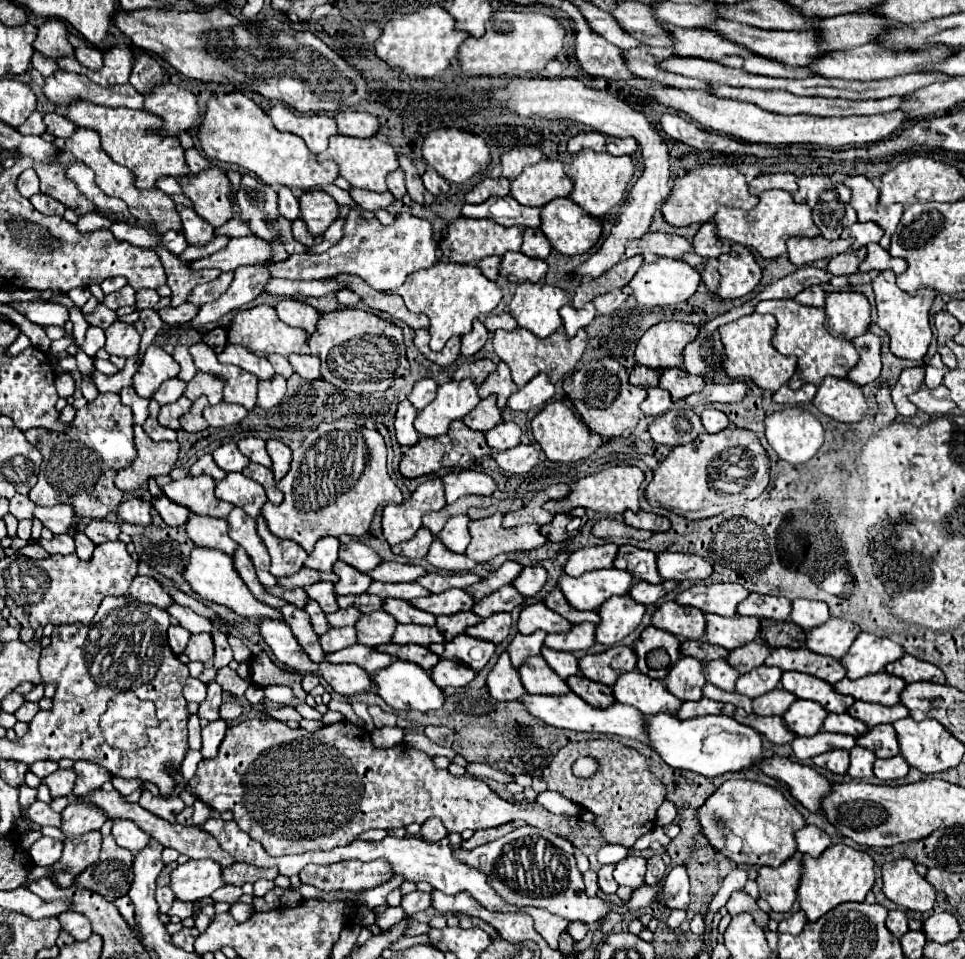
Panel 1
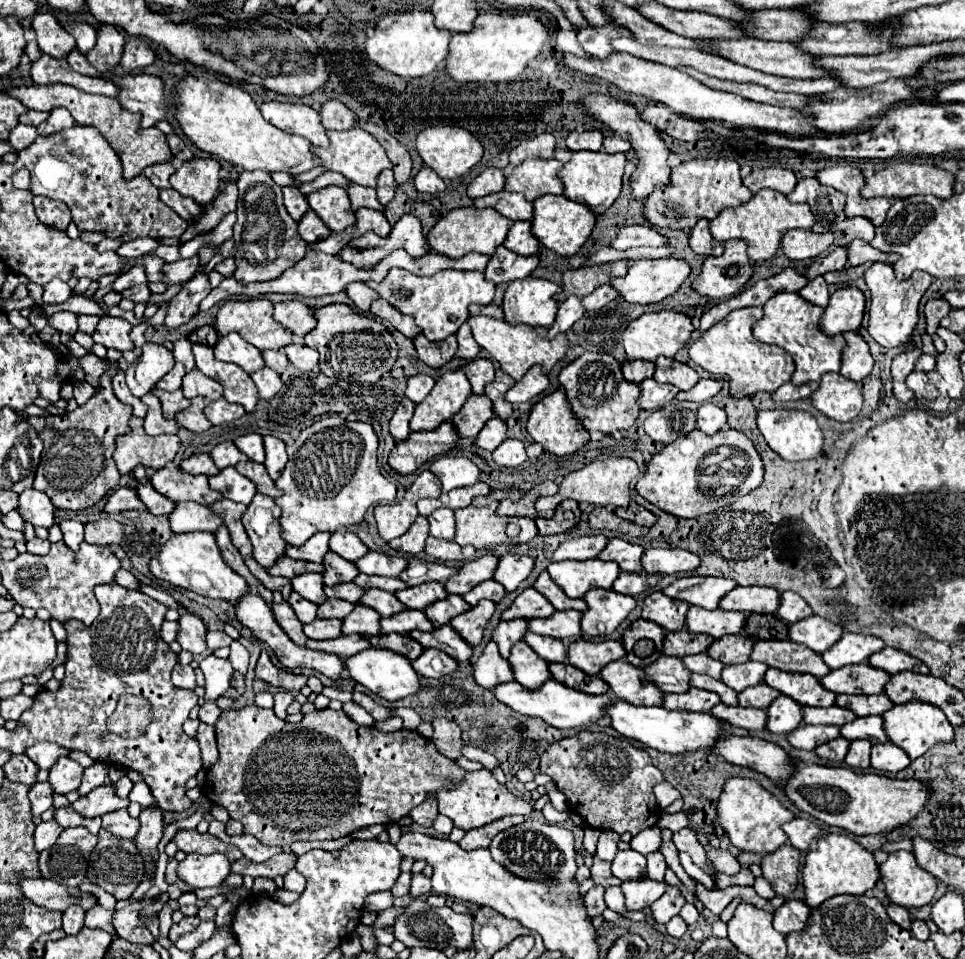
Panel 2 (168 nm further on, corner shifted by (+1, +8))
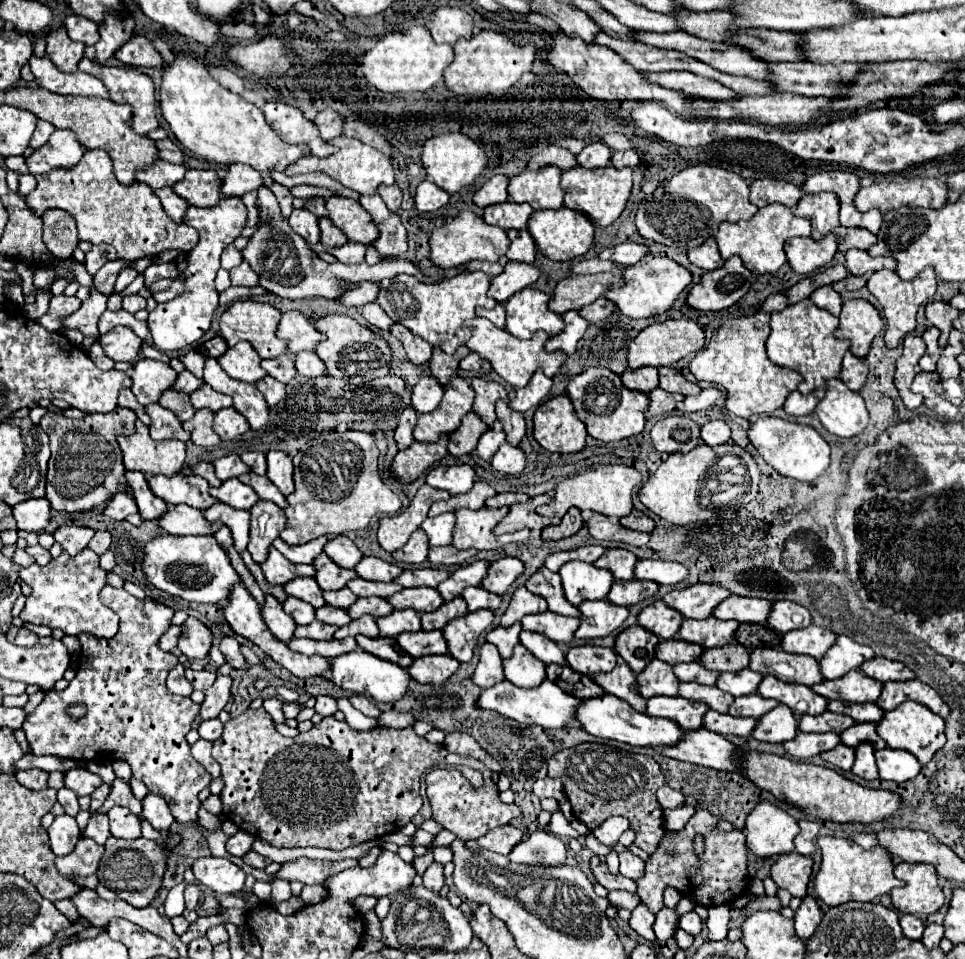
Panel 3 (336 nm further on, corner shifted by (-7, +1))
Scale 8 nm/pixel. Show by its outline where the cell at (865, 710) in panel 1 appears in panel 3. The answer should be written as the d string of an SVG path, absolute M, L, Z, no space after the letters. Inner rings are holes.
M830 700L828 710L852 716L854 722L880 722L884 716L884 710L876 704L840 704L840 700Z

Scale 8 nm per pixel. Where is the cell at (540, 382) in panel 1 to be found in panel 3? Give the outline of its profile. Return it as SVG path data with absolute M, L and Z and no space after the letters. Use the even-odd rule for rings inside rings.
M536 370L532 380L524 388L516 388L514 398L510 400L510 408L516 412L526 412L530 408L540 406L552 388L552 378L544 376L542 370Z

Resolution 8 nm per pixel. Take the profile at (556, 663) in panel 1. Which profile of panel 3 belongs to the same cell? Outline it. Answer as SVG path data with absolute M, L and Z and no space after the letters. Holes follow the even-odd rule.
M520 632L520 644L526 646L538 660L542 660L544 664L566 664L564 652L560 650L560 646L556 642L552 642L550 638L544 638L538 632Z

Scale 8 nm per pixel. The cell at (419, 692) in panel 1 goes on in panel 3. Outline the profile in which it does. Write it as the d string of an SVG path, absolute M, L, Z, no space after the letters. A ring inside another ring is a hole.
M352 650L344 656L336 656L330 660L330 682L336 684L338 688L358 692L358 694L368 694L376 702L396 702L408 692L408 682L410 674L404 668L398 668L392 662L380 660L364 650Z

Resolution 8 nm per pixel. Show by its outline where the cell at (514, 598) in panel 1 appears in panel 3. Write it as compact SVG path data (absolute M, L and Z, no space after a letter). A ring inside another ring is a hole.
M466 588L462 592L462 598L466 600L470 612L476 612L476 610L482 610L482 608L496 610L498 604L500 604L500 596L486 592L484 588Z

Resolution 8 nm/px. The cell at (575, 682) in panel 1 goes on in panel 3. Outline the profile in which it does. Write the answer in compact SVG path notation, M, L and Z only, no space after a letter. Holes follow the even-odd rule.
M548 664L546 666L546 674L548 674L548 680L556 682L564 692L568 692L568 694L572 694L572 696L576 696L580 700L604 694L604 690L600 686L596 686L590 676L578 674L570 666Z

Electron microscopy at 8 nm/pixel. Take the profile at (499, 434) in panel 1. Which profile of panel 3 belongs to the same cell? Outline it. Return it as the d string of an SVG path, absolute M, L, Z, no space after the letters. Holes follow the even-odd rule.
M486 430L476 446L476 454L482 460L490 460L494 456L494 452L506 442L506 434L502 430Z

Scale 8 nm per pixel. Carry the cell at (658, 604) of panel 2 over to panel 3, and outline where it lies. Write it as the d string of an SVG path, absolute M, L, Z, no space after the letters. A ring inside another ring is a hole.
M654 600L652 604L642 608L642 612L638 614L638 624L658 638L670 640L678 634L682 616L674 608L668 608L662 600Z

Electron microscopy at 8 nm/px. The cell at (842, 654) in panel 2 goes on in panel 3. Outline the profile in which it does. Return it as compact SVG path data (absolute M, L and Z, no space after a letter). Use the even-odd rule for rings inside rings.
M840 634L836 638L836 644L832 644L832 648L818 662L820 664L820 674L828 680L840 678L840 676L844 676L844 672L858 670L860 664L870 660L872 656L874 656L874 652L868 646L858 644L852 638Z

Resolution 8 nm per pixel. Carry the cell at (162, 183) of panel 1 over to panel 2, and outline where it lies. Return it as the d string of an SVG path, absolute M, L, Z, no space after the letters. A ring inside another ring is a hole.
M158 163L152 167L144 169L144 175L152 181L152 185L156 185L158 189L170 189L170 175L174 173L172 163Z

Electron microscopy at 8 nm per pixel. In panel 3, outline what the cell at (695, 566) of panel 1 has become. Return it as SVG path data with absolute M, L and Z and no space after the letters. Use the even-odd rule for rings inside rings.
M638 560L634 566L634 576L638 580L652 580L656 584L678 584L688 576L688 570L678 562L660 560Z

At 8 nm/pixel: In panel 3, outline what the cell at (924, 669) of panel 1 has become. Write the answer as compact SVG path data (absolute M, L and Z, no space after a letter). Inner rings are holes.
M872 658L872 660L866 660L860 670L878 680L878 682L888 682L888 680L912 680L914 674L910 672L910 668L906 668L904 664L900 662L892 662L888 658Z

